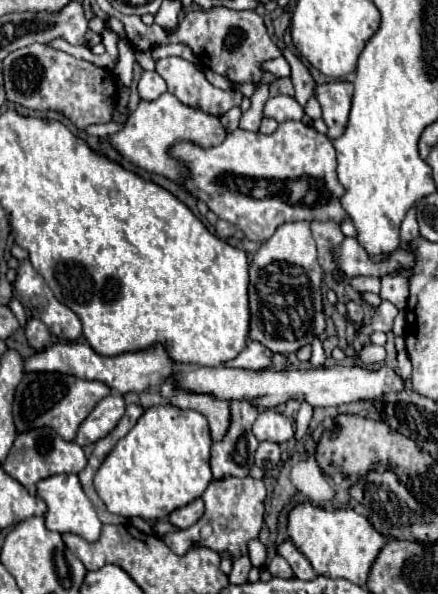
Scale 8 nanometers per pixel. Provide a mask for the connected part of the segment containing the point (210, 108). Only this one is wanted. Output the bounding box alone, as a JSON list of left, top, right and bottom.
[156,58,240,116]

